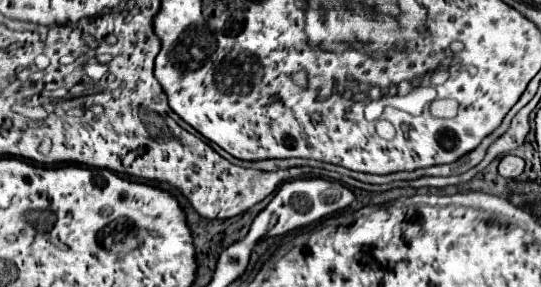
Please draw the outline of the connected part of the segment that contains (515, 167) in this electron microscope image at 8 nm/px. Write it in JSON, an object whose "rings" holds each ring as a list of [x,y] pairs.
{"rings":[[[504,155],[502,157],[502,161],[500,161],[500,165],[498,165],[498,173],[502,175],[502,177],[518,177],[522,171],[524,171],[524,159],[520,159],[520,157],[516,157],[516,155]]]}

